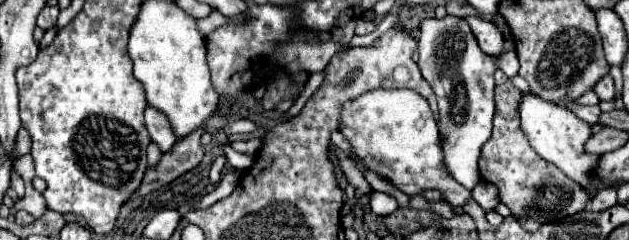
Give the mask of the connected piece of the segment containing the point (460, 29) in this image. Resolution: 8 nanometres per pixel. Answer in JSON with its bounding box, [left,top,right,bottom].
[418,16,518,190]

